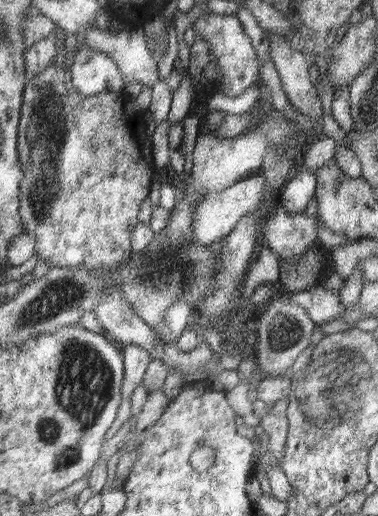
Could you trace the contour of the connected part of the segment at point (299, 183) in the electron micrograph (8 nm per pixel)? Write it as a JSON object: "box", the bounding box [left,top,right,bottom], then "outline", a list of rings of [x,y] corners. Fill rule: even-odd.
{"box":[281,165,317,212],"outline":[[[301,165],[293,179],[290,179],[281,193],[281,205],[290,212],[304,212],[317,193],[317,174],[309,166]]]}

